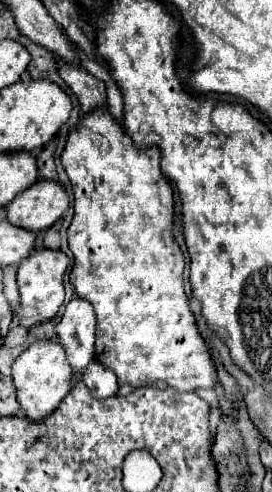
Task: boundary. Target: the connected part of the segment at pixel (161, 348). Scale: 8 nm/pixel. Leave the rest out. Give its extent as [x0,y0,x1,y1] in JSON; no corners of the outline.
[61,108,217,392]

